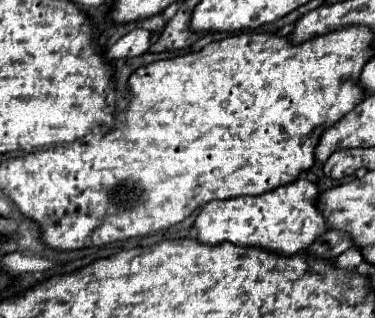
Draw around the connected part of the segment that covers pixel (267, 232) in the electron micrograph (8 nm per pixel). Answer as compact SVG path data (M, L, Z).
M298 178L292 184L266 192L262 196L238 196L228 200L208 202L198 218L198 240L204 244L232 242L238 246L258 246L278 254L298 254L304 252L320 234L328 230L324 214L318 210L320 188L306 178Z

